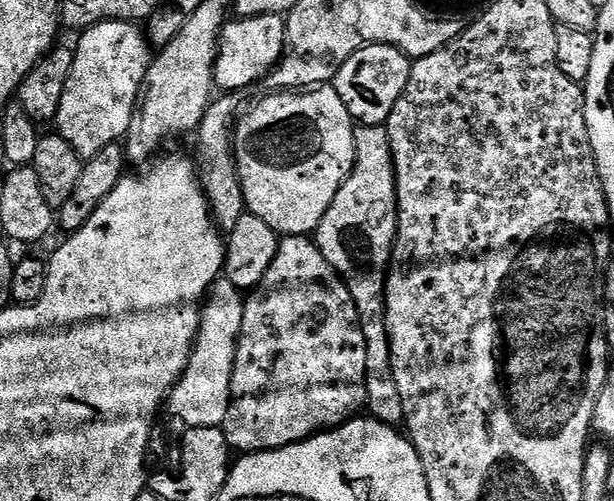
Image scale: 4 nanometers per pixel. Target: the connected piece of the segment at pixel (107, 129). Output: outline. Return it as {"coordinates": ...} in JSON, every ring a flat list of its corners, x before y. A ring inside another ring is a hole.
{"coordinates":[[116,19,93,25,82,32,78,39,79,44,73,47,73,69,69,73,69,81,65,81,65,93,61,93,61,109,57,109,54,126,58,135,65,137,75,152,88,160,101,153,105,145,113,145,124,138,135,116,135,106,139,104,147,70,151,68,153,48,142,26,122,23]]}

